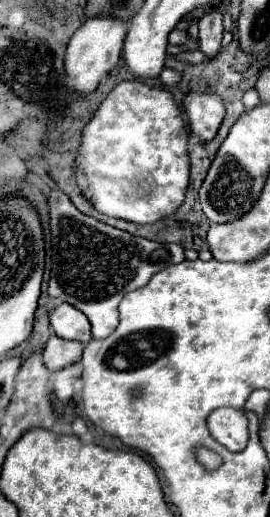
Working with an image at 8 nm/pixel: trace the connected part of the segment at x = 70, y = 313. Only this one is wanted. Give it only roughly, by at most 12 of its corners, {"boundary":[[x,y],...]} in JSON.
{"boundary":[[69,303],[51,313],[61,339],[91,341],[89,319]]}

